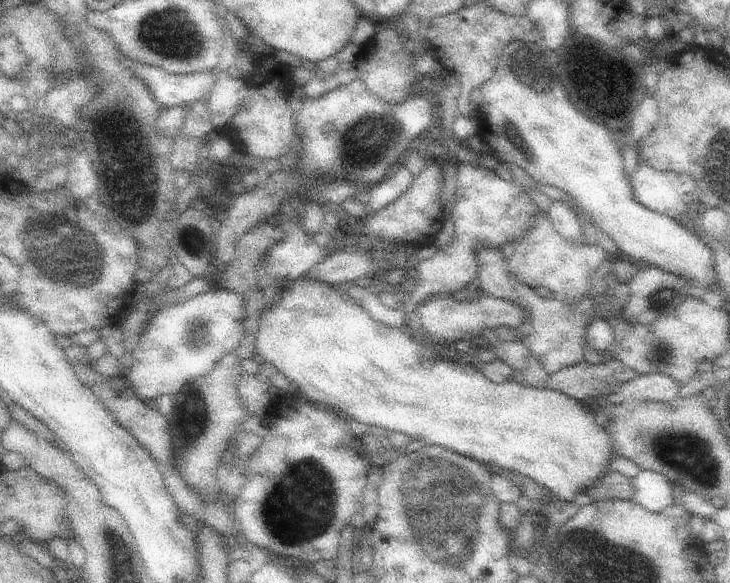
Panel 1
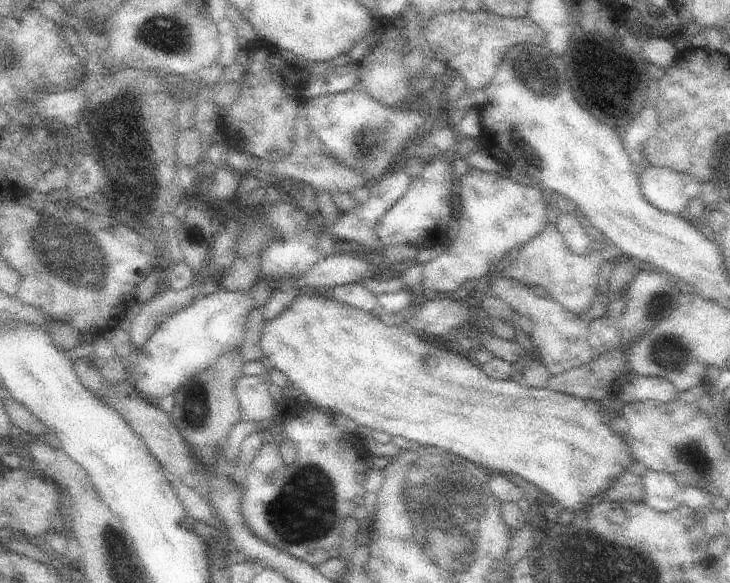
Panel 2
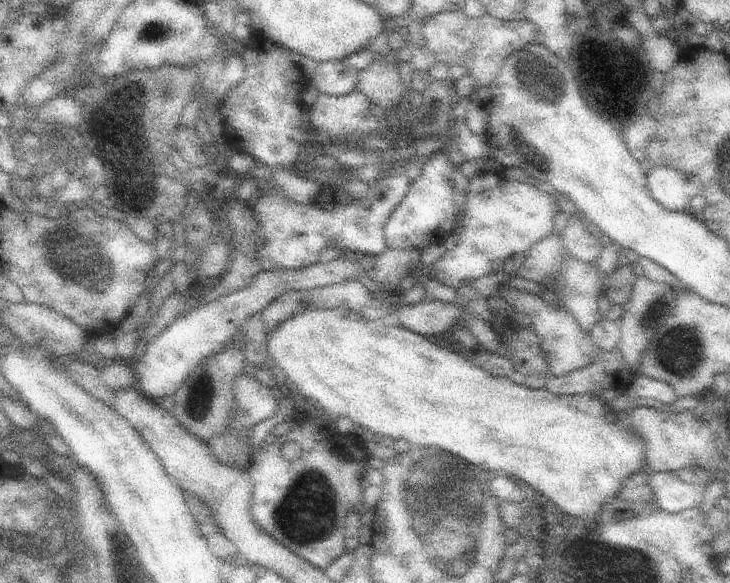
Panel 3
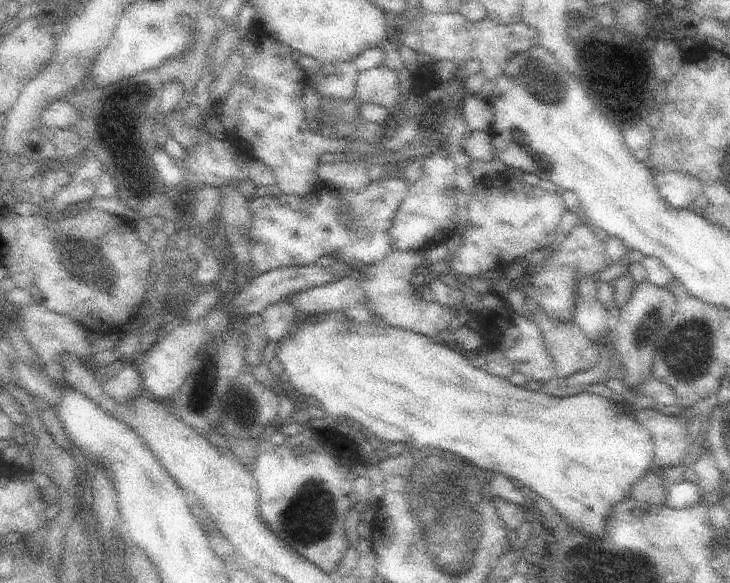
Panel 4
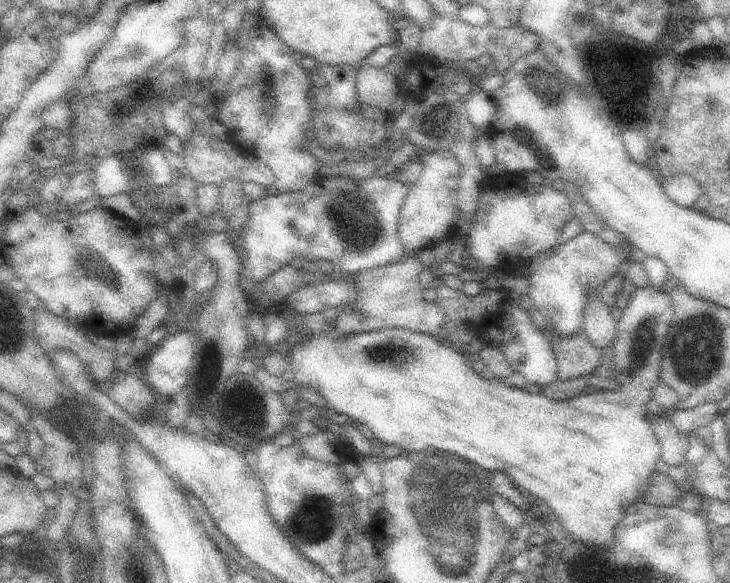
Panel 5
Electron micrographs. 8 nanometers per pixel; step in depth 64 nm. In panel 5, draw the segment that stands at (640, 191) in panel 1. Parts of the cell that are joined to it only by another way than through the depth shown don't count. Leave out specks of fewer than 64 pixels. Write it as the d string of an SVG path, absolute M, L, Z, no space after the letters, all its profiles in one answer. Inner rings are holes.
M675 174L675 176L663 178L659 180L659 184L663 186L663 192L667 194L667 198L683 208L693 208L695 200L705 194L705 188L693 176L687 176L687 174L681 174L681 176Z

